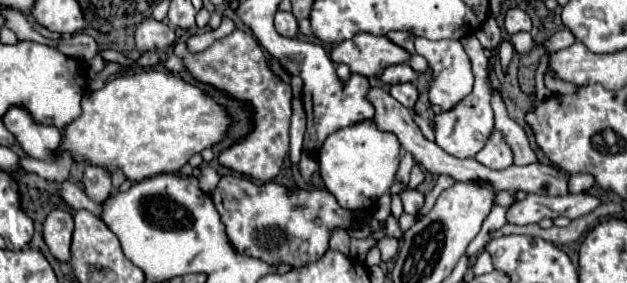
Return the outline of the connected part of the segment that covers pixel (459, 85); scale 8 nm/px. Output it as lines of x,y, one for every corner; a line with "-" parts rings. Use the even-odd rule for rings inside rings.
419,36
415,38
415,52
429,62
429,68
433,72
433,82
429,90
431,104
441,106
441,110
449,110
459,104
465,96
469,96
469,92
473,90
471,62
459,40
425,40

